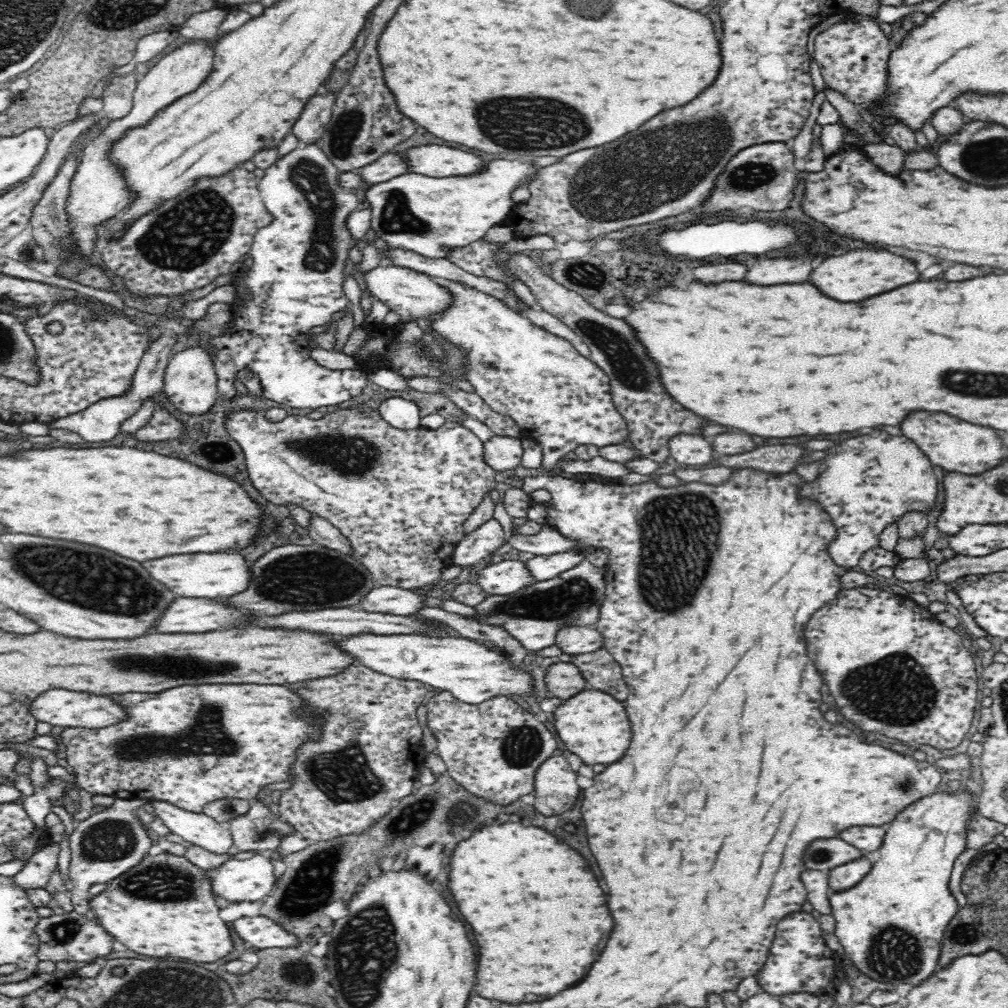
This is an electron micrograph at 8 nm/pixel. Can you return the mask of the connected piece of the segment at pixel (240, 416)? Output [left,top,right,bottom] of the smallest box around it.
[226,407,496,589]

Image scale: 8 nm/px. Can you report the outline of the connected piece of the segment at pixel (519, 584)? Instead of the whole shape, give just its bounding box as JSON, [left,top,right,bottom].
[476,559,534,595]

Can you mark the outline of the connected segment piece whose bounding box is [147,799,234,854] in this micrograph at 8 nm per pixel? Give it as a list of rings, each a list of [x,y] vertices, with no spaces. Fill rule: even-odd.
[[[148,799],[147,802],[170,832],[186,842],[216,854],[226,854],[232,850],[234,841],[228,823],[217,822],[202,811],[195,813],[178,808],[170,802],[156,799]]]

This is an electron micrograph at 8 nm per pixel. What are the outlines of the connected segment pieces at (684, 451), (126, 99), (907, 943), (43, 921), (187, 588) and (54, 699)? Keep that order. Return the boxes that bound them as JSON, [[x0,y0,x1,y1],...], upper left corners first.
[[668,434,712,468],[102,73,139,121],[828,788,978,986],[34,911,114,963],[142,554,250,599],[30,688,126,729]]

